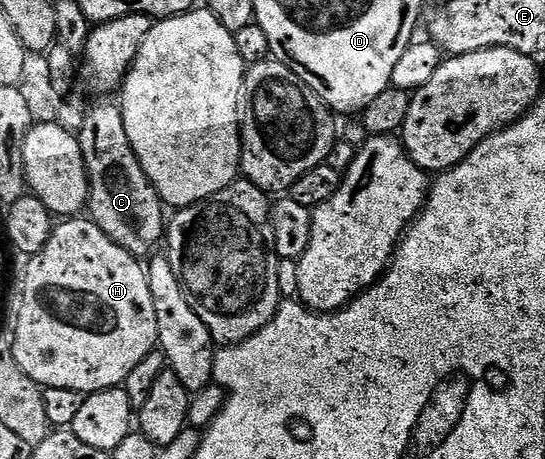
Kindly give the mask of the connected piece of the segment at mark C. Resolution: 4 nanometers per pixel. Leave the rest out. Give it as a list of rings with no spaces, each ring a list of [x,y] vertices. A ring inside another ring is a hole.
[[[114,101],[98,102],[95,106],[88,107],[86,115],[82,118],[82,127],[77,127],[76,133],[90,185],[89,217],[113,242],[120,244],[120,248],[127,250],[133,258],[149,259],[163,245],[168,218],[167,215],[162,215],[162,210],[164,211],[162,198],[148,180],[136,152],[128,140],[128,132],[124,132],[124,116],[121,105]]]

